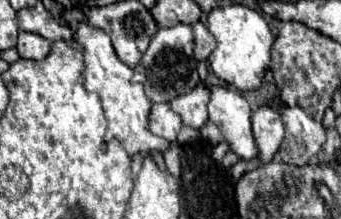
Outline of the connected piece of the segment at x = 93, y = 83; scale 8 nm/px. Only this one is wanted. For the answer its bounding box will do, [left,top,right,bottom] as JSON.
[75,22,169,156]

